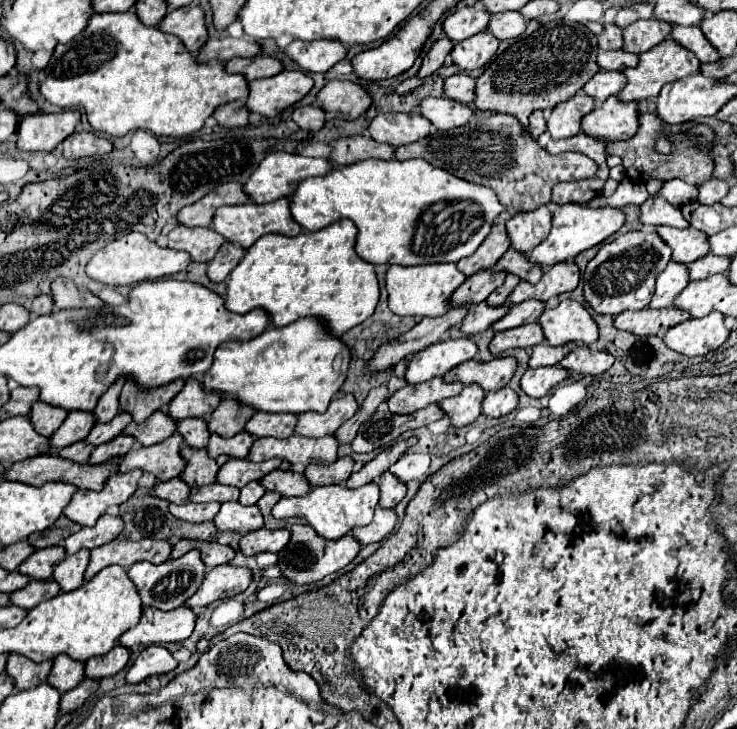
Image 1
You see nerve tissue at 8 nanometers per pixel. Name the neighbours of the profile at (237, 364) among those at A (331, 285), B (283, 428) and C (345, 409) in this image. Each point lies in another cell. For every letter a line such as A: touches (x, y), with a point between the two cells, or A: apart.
A: touches (310, 317)
B: touches (276, 412)
C: touches (317, 411)

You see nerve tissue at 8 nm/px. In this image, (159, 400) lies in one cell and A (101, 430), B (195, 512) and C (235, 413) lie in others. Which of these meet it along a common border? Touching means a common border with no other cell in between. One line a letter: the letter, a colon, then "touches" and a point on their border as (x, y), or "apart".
A: touches (127, 414)
B: apart
C: apart

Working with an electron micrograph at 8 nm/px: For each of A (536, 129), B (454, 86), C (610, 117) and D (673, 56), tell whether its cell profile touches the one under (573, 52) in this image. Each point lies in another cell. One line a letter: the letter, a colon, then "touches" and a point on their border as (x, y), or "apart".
A: touches (529, 115)
B: touches (474, 90)
C: apart
D: apart

